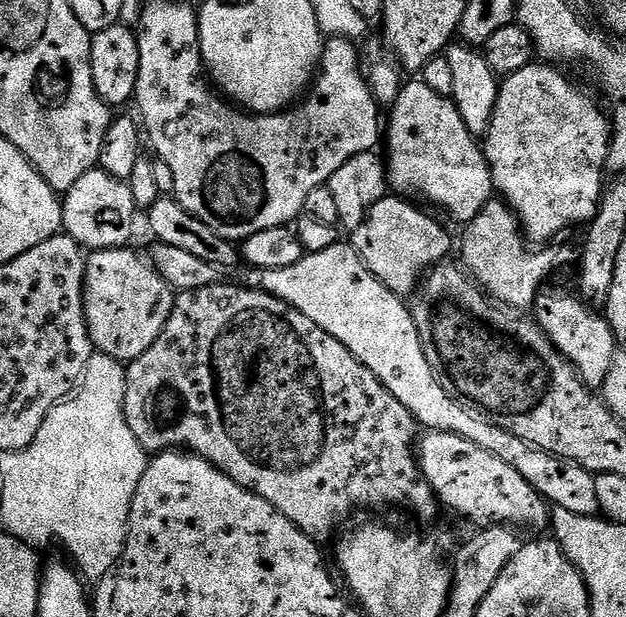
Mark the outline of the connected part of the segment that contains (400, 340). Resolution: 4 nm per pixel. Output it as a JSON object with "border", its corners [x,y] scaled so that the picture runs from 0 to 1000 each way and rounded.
{"border":[[[542,391],[524,404],[484,412],[482,420],[473,423],[473,429],[460,429],[460,436],[406,442],[396,459],[401,467],[417,467],[438,485],[471,498],[492,520],[518,533],[521,543],[537,546],[537,553],[550,558],[623,632],[639,656],[655,665],[676,694],[733,705],[799,741],[824,760],[874,817],[885,820],[887,815],[898,827],[893,830],[906,836],[957,833],[950,765],[920,754],[920,747],[853,724],[843,715],[831,715],[824,702],[799,695],[799,689],[765,673],[754,660],[740,660],[708,630],[690,605],[690,592],[684,592],[653,496],[585,434],[558,392]]]}

